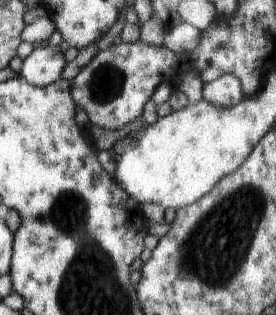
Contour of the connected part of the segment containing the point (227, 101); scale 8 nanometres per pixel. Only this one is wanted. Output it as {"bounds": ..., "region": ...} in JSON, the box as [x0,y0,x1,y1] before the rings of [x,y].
{"bounds":[202,74,244,107],"region":[[[224,74],[214,81],[203,83],[202,97],[218,107],[234,107],[244,98],[240,80],[232,74]]]}

